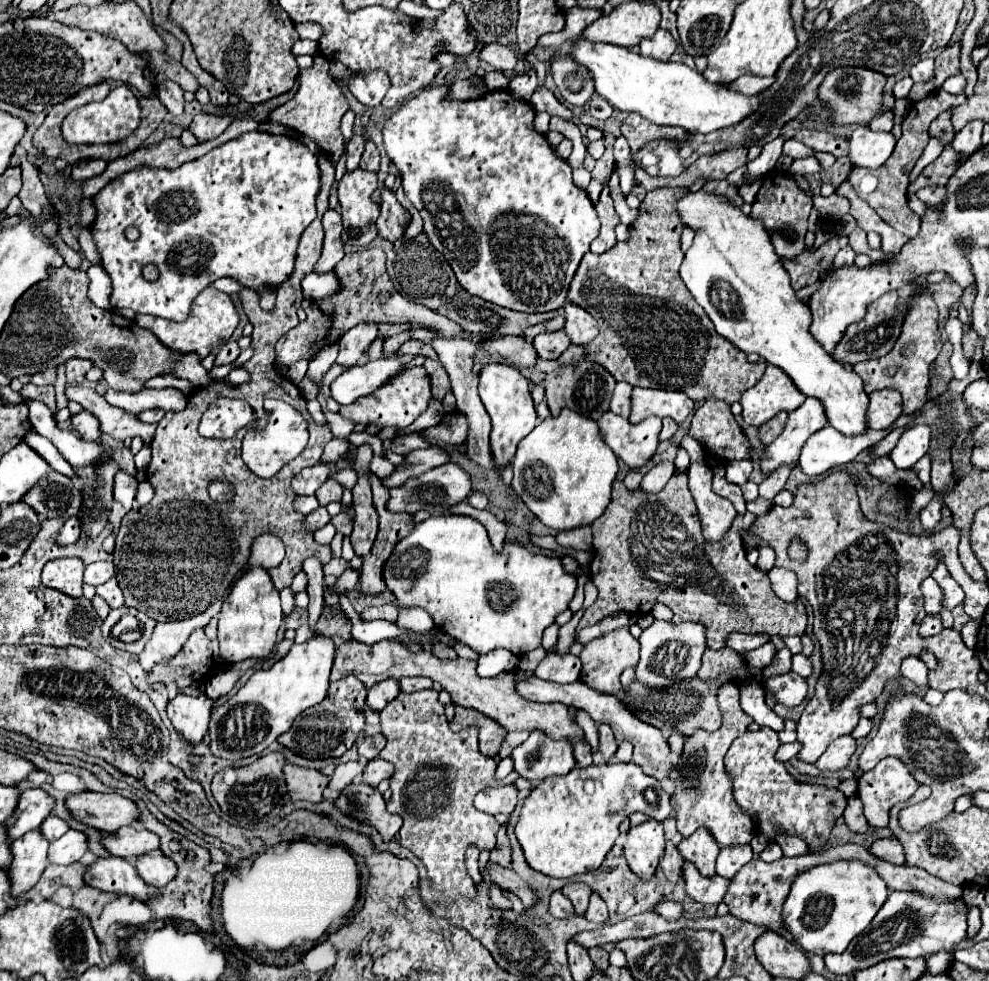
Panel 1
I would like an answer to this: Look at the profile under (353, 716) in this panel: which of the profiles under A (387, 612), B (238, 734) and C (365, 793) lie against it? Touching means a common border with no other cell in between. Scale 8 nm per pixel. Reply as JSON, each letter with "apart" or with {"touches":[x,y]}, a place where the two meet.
{"A":"apart","B":{"touches":[303,711]},"C":"apart"}

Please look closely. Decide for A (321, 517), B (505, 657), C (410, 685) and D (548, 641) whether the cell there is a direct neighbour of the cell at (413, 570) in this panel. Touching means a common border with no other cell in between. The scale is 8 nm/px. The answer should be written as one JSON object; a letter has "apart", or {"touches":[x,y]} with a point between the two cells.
{"A":"apart","B":{"touches":[501,648]},"C":"apart","D":{"touches":[543,631]}}

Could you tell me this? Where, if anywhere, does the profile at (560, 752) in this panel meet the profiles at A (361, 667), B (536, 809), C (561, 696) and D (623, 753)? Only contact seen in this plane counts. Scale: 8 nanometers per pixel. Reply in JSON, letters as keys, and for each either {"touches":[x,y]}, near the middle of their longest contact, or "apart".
{"A":{"touches":[551,737]},"B":{"touches":[554,775]},"C":"apart","D":"apart"}

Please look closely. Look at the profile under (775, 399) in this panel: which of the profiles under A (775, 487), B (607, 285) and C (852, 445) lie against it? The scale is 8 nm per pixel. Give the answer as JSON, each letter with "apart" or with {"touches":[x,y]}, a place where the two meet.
{"A":"apart","B":{"touches":[754,384]},"C":"apart"}

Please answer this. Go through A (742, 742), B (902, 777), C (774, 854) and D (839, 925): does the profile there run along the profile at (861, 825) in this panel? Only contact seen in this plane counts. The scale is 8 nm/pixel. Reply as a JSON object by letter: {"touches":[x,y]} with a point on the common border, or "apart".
{"A":{"touches":[845,806]},"B":{"touches":[863,809]},"C":"apart","D":"apart"}

